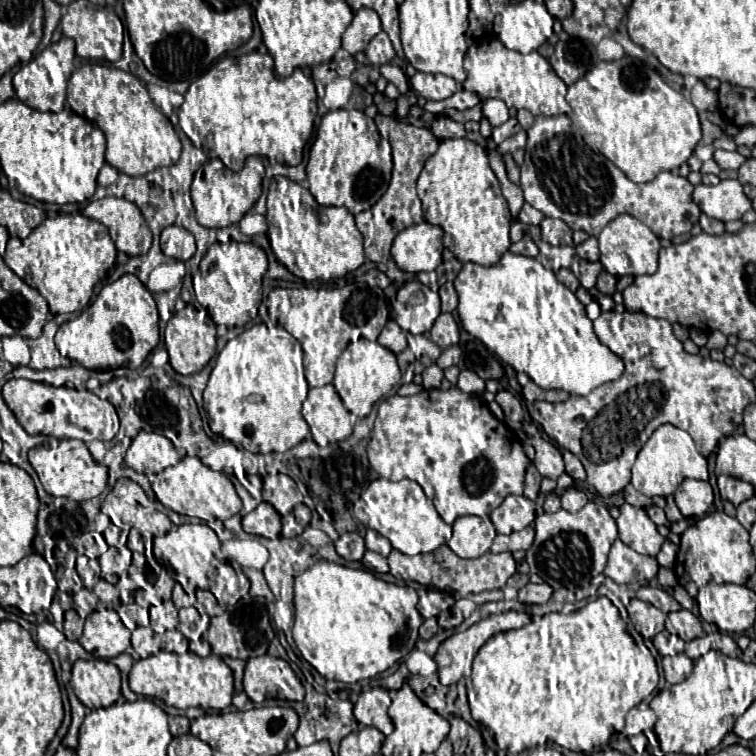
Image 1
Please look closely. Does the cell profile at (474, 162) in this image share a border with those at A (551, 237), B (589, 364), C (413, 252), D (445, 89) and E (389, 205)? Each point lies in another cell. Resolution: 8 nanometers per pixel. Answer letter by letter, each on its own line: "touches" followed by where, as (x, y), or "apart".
A: apart
B: touches (489, 265)
C: touches (443, 232)
D: apart
E: touches (417, 193)

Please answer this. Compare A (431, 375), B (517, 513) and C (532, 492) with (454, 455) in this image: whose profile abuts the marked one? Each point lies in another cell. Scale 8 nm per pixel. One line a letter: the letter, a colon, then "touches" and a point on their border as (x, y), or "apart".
A: touches (431, 388)
B: touches (501, 503)
C: touches (524, 478)

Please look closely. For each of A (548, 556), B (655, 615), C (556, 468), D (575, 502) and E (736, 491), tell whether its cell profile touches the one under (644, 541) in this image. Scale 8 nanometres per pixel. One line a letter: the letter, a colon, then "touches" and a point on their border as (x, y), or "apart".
A: touches (616, 527)
B: apart
C: apart
D: apart
E: apart

